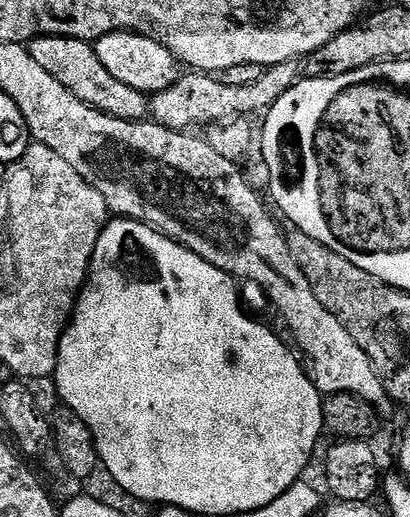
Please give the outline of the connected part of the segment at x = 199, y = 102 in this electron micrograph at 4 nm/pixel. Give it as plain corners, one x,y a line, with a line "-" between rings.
271,66
249,86
225,86
222,79
211,74
183,74
169,90
154,93
149,100
149,112
154,123
176,130
191,130
194,124
206,126
219,120
247,118
250,112
266,113
281,97
298,84
301,72
295,66

